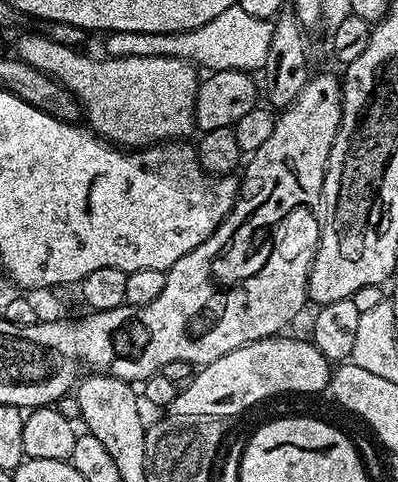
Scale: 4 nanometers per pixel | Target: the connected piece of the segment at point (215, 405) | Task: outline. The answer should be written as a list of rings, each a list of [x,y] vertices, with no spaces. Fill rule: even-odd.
[[[277,335],[274,337],[263,337],[257,341],[246,343],[230,355],[222,355],[222,359],[214,359],[214,363],[201,365],[193,372],[192,380],[187,382],[177,392],[170,406],[171,416],[178,415],[210,415],[211,417],[222,417],[231,419],[239,413],[247,411],[251,405],[264,401],[267,397],[276,397],[279,393],[320,393],[329,388],[333,366],[318,351],[318,347],[311,340],[299,341],[296,337],[284,337],[288,335]]]

